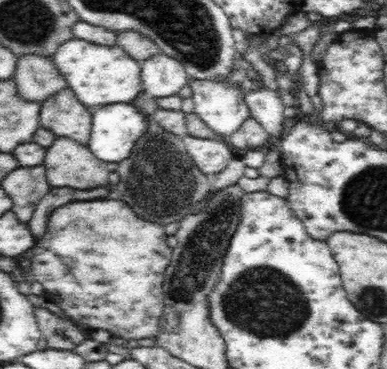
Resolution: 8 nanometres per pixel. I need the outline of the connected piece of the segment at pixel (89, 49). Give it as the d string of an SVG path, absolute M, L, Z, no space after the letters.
M73 37L60 45L52 59L65 83L76 93L76 99L86 107L131 103L143 90L141 63L128 56L118 45L98 45Z

